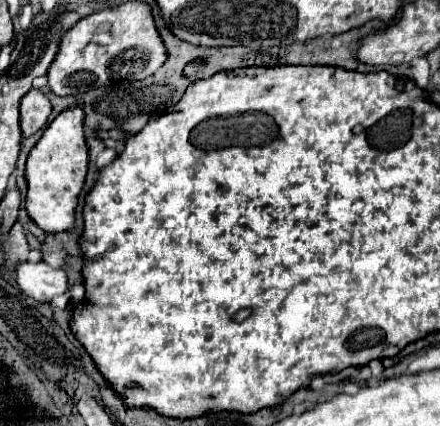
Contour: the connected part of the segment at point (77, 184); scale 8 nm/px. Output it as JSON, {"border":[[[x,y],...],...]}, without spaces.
{"border":[[[70,107],[62,111],[50,127],[44,131],[42,139],[28,155],[26,163],[26,209],[32,221],[46,233],[60,233],[74,227],[78,195],[84,187],[88,173],[88,143],[84,137],[84,115],[80,107]]]}

